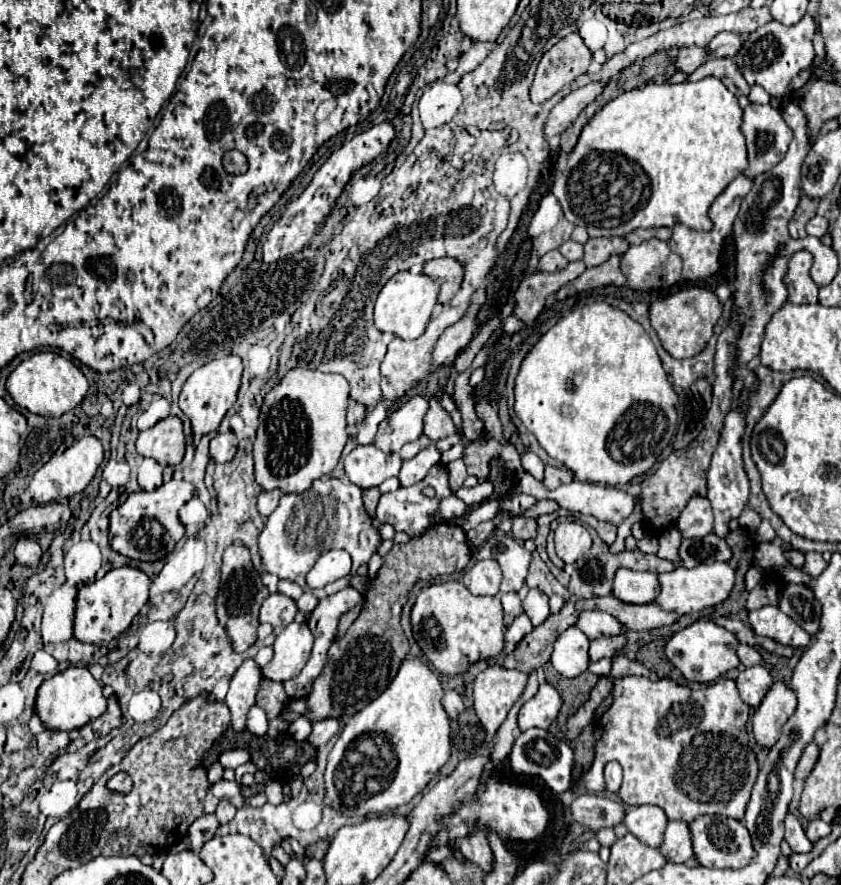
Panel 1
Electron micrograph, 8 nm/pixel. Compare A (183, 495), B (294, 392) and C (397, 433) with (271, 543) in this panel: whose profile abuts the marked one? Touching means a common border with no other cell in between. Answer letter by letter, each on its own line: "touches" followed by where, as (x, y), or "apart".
A: apart
B: touches (315, 480)
C: apart

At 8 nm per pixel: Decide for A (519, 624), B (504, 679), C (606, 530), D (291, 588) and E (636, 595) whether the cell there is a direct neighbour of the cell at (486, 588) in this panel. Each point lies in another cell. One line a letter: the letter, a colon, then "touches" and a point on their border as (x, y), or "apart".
A: apart
B: apart
C: apart
D: apart
E: apart

